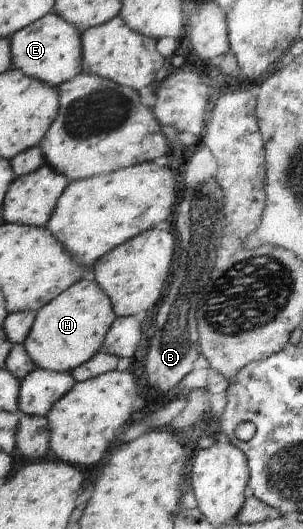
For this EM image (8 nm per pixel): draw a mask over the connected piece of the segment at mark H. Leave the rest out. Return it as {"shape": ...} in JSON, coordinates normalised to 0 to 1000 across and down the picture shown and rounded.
{"shape":[[[304,524],[281,526],[125,588],[79,654],[129,696],[195,705],[234,703],[337,664],[386,599],[376,573],[337,541]]]}

